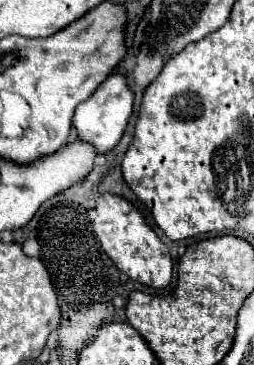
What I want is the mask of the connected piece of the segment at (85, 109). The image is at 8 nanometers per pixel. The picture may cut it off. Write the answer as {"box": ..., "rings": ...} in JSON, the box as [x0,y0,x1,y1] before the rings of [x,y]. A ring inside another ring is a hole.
{"box":[73,74,133,154],"rings":[[[121,74],[107,76],[99,88],[87,98],[87,102],[79,104],[73,116],[73,128],[77,130],[77,140],[87,142],[95,148],[95,154],[107,154],[123,136],[127,120],[133,110],[133,92],[127,88],[125,78]]]}

